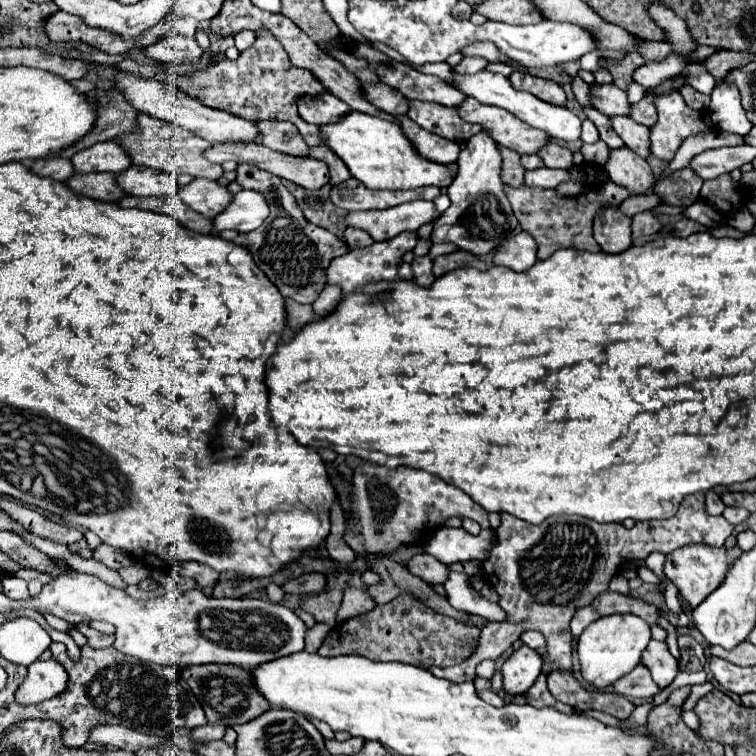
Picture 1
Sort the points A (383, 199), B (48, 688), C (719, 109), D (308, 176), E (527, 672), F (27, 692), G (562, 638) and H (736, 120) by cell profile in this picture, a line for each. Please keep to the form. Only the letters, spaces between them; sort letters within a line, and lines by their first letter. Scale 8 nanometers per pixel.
A
B F
C H
D
E
G

